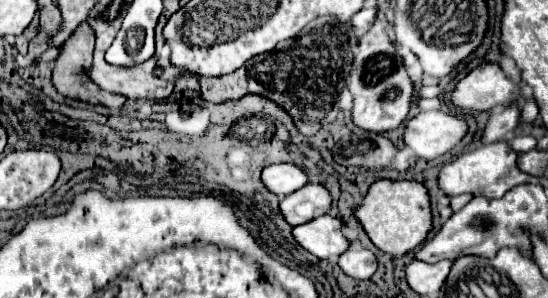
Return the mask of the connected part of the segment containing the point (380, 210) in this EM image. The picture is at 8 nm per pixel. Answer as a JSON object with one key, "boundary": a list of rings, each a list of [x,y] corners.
{"boundary":[[[376,180],[364,196],[362,206],[358,206],[356,218],[382,252],[402,258],[404,254],[418,248],[432,230],[430,194],[426,186],[416,180]]]}

